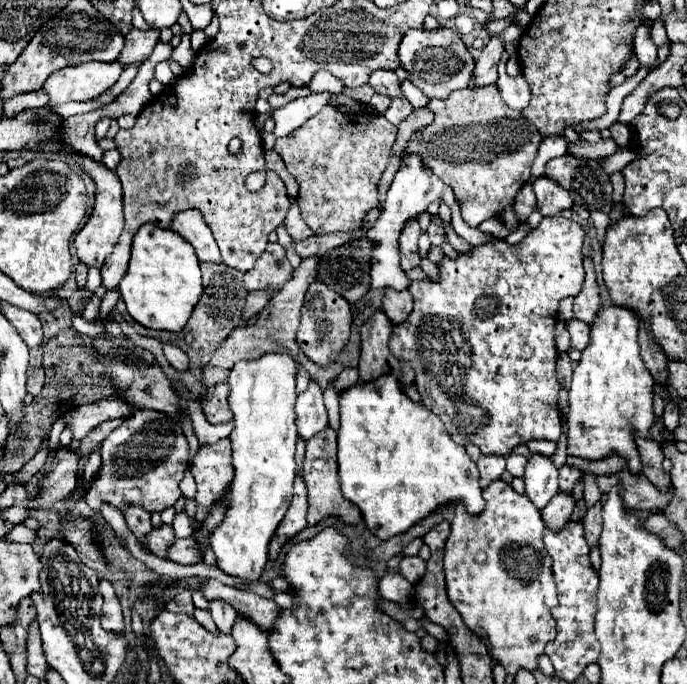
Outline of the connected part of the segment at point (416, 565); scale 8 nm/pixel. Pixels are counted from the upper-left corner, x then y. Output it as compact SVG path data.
M406 556L400 562L400 574L412 584L416 584L422 578L424 568L426 568L426 562L422 558L418 558L418 556Z

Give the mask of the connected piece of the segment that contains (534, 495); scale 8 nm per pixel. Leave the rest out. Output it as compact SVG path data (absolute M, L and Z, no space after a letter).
M532 454L532 458L526 464L524 482L526 482L526 496L538 510L542 510L558 492L558 470L552 464L552 458Z

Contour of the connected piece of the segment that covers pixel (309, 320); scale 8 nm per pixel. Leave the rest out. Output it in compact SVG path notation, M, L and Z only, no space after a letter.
M316 280L314 284L310 284L306 298L304 298L302 320L300 320L300 328L296 334L296 342L298 342L300 350L314 364L328 366L328 364L336 362L338 354L344 350L344 346L350 338L350 324L352 324L350 304L346 304L346 300L342 300L342 296L338 296L336 292L330 292L330 288L326 288L324 284L318 284L318 280Z

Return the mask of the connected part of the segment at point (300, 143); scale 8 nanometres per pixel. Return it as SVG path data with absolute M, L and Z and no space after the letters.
M336 106L322 108L294 134L276 138L274 152L300 184L298 206L312 232L354 232L362 226L366 214L380 204L376 184L394 142L396 126L382 114L344 114Z

